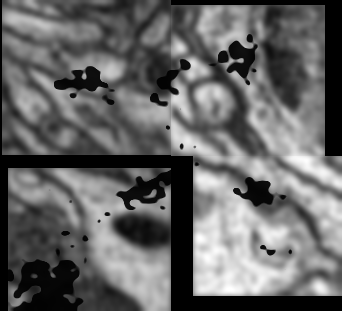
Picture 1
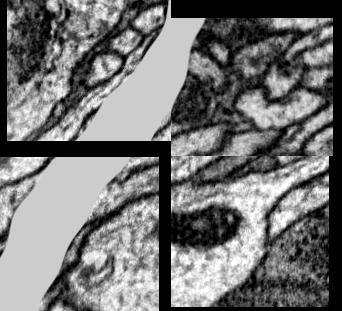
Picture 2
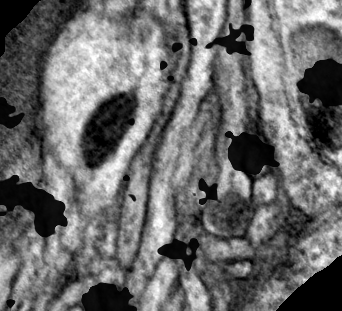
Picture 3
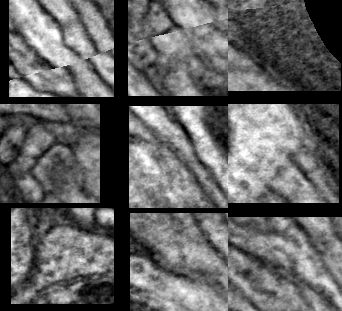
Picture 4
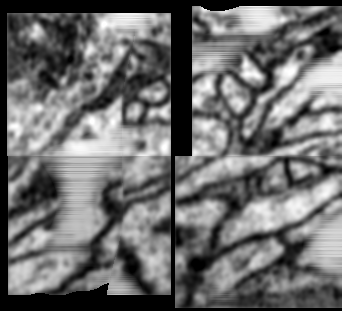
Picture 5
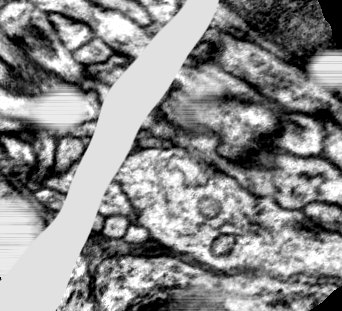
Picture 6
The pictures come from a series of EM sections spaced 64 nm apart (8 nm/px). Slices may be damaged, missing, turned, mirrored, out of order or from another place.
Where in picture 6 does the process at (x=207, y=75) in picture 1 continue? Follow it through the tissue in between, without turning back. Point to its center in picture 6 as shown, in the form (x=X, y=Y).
(x=116, y=226)

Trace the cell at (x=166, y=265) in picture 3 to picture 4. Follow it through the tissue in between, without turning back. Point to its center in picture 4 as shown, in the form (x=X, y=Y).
(x=75, y=35)

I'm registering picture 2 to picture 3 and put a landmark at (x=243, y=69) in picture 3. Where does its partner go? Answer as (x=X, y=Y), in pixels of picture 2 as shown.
(x=44, y=131)

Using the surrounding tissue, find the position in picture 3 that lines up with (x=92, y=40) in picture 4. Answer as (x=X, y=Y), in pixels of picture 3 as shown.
(x=139, y=300)

